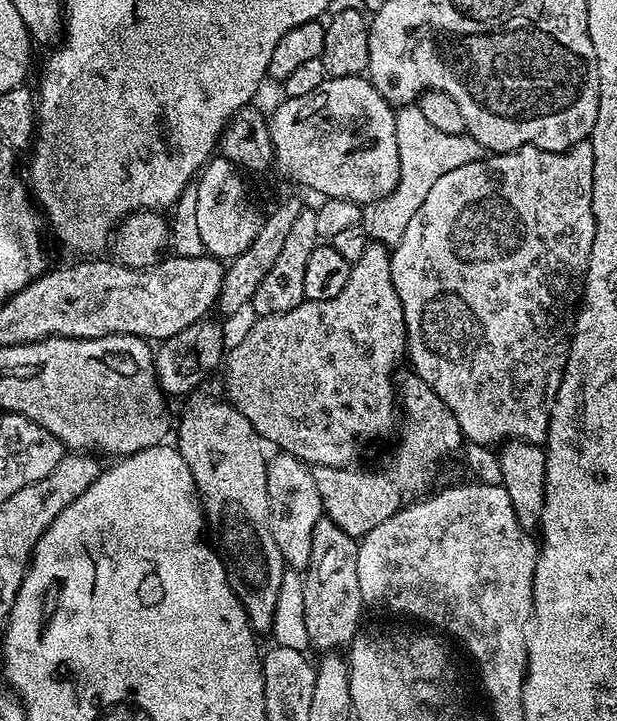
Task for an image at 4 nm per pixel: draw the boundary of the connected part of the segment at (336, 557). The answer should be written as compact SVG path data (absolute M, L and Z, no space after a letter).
M322 518L318 522L318 526L314 530L314 542L312 543L312 549L310 550L311 564L308 565L306 571L303 573L304 577L304 589L302 590L302 606L304 607L304 613L306 614L306 634L308 635L308 643L314 649L317 648L317 653L328 654L333 650L332 648L344 648L347 649L352 643L352 639L361 631L360 628L360 615L366 612L366 605L362 598L362 590L358 590L358 550L356 545L358 543L357 537L346 534L346 530L342 530L338 527L333 520Z

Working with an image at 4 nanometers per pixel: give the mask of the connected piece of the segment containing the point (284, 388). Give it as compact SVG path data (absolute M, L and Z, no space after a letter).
M369 243L366 254L362 254L360 261L352 265L350 278L346 286L342 286L342 294L338 298L329 300L304 300L294 310L279 312L273 316L261 316L255 321L257 324L241 338L240 344L231 345L226 356L226 367L224 372L224 384L228 387L226 399L229 404L242 413L246 422L254 426L254 430L260 435L260 439L269 445L277 444L275 447L282 452L288 452L292 456L298 457L309 466L334 466L335 468L347 468L355 465L356 451L360 444L368 444L371 440L380 440L383 436L388 436L392 432L392 427L396 424L396 412L398 416L398 388L392 384L392 371L396 368L396 363L406 356L408 347L408 330L404 321L404 310L402 302L398 298L398 290L394 288L394 278L392 277L392 257L389 249L383 244Z

